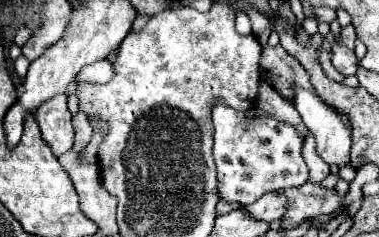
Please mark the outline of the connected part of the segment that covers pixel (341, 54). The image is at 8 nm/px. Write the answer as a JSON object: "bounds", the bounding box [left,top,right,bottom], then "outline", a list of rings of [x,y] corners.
{"bounds":[332,44,360,76],"outline":[[[334,44],[332,50],[334,50],[334,54],[332,54],[332,64],[334,64],[334,68],[336,68],[338,72],[346,74],[346,76],[356,74],[356,70],[360,68],[360,62],[358,62],[354,50],[348,50],[348,48],[342,46],[342,44]]]}

